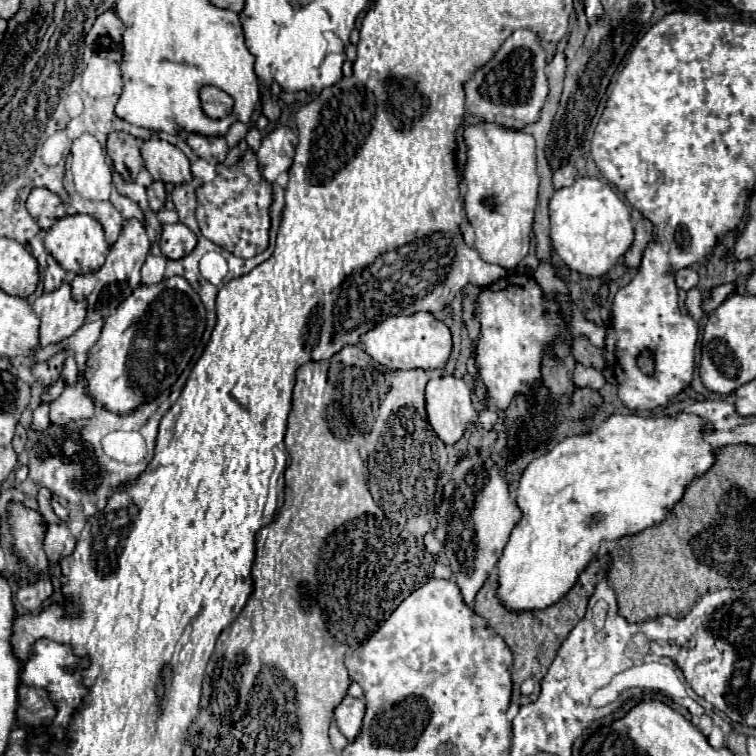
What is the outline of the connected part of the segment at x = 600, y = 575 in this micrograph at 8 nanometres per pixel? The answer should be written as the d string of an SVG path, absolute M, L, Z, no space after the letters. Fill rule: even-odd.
M604 554L600 558L594 558L586 570L578 576L576 584L570 588L570 592L560 598L556 604L548 606L546 610L534 610L534 612L512 612L508 610L496 596L496 590L498 590L498 582L496 578L490 578L478 592L476 596L476 604L474 604L474 612L478 612L482 618L486 618L490 622L490 626L508 642L508 648L512 650L512 656L514 656L514 662L510 666L510 674L512 674L512 698L518 702L518 704L528 704L532 700L536 700L538 696L538 688L534 690L532 696L524 696L520 692L520 684L526 680L526 678L532 678L536 682L536 686L540 684L540 680L544 678L544 674L548 672L560 644L564 642L564 638L568 636L568 632L574 628L574 624L584 616L586 612L586 604L594 592L594 586L596 586L596 580L604 580L606 578L606 572L608 572L608 564L610 564L610 556ZM538 644L544 644L546 650L544 652L538 652ZM538 658L540 660L540 670L534 672L532 670L532 660Z

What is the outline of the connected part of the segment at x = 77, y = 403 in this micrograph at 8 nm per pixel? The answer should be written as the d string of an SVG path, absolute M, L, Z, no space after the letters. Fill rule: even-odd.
M80 380L74 388L64 388L64 392L54 402L50 402L50 422L58 426L66 426L80 418L90 418L94 412L96 408L90 396L86 396L84 380Z

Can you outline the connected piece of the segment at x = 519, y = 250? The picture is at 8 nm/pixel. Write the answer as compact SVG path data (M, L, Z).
M494 122L470 126L464 130L464 136L468 144L468 160L464 166L464 210L468 222L476 230L474 248L484 262L512 270L530 248L530 232L538 194L534 138Z

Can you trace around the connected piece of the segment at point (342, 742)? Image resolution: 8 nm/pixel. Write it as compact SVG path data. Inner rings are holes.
M332 722L332 726L330 726L330 740L332 740L332 746L334 746L336 752L342 752L342 750L348 746L348 740L338 732L338 728L336 728L334 722Z

